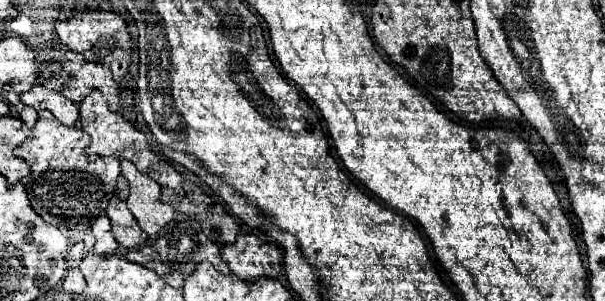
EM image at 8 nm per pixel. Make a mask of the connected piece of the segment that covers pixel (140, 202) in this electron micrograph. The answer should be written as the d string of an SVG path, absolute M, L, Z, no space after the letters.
M121 161L121 173L127 177L131 193L127 197L127 207L137 219L139 227L155 237L171 219L175 209L167 203L159 201L161 187L149 177L139 173L129 161Z

